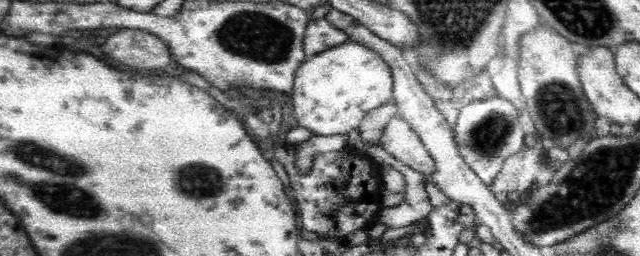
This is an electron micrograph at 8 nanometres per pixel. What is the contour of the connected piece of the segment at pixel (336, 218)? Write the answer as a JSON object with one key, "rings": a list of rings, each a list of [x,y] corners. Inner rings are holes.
{"rings":[[[284,144],[273,150],[273,159],[286,170],[295,198],[300,202],[301,222],[304,230],[320,232],[324,238],[334,240],[353,230],[374,226],[385,207],[380,202],[381,192],[386,189],[381,181],[384,166],[370,160],[369,152],[362,152],[346,145],[344,149],[314,154],[314,162],[307,171],[298,170],[297,145]]]}

